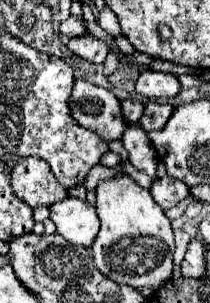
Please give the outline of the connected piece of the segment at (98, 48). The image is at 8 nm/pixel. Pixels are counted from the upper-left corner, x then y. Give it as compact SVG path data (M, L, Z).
M92 34L70 38L70 42L66 46L70 48L72 54L76 54L78 58L92 62L92 64L102 64L108 54L108 46L102 40L94 38Z

